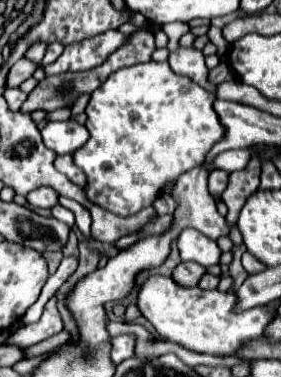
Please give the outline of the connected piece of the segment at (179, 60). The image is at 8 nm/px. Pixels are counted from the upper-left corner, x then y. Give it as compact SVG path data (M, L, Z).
M177 48L173 54L169 54L169 66L173 68L175 74L187 76L189 80L201 84L205 90L215 94L217 86L209 82L209 78L207 78L209 68L205 66L203 54L199 50L195 50L195 48Z

